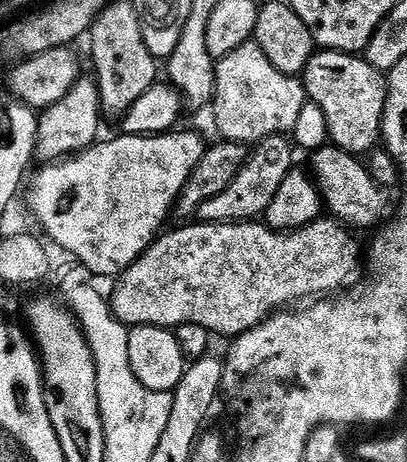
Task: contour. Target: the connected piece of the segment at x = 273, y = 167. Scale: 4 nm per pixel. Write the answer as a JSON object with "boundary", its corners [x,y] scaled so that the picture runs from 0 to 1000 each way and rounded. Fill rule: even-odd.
{"boundary":[[[698,290],[671,292],[629,312],[631,329],[614,333],[602,346],[597,366],[538,418],[538,426],[518,426],[518,435],[499,435],[499,444],[484,455],[482,472],[506,483],[558,483],[565,478],[631,478],[651,463],[651,455],[666,444],[676,418],[705,383],[713,368],[725,361],[720,327],[725,318]]]}

